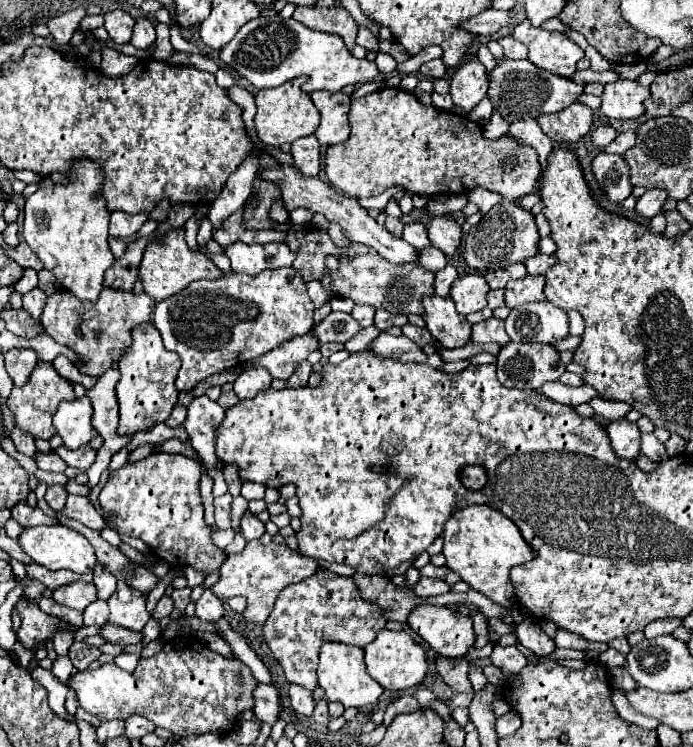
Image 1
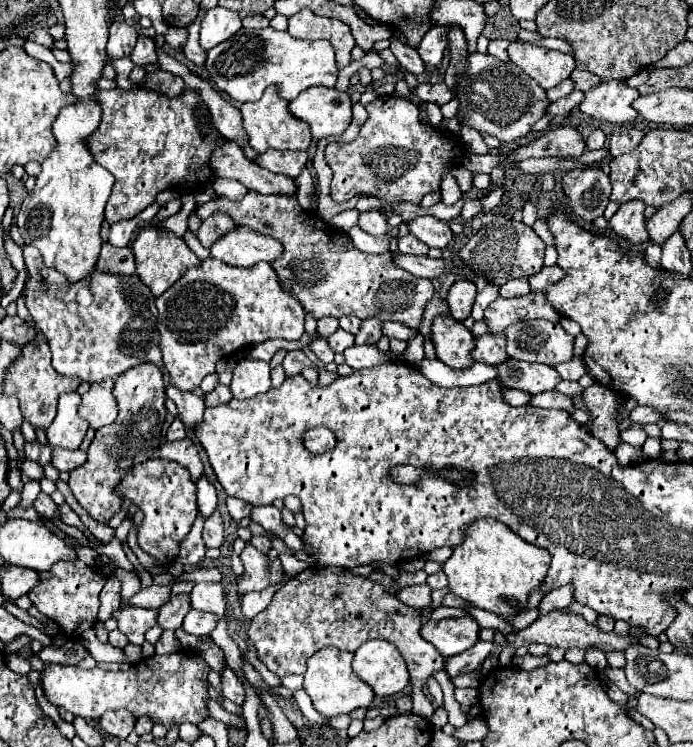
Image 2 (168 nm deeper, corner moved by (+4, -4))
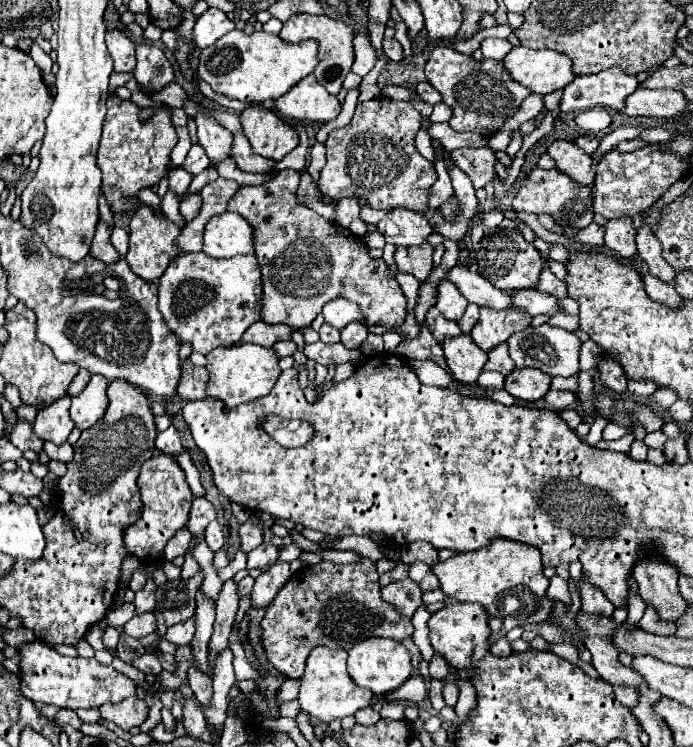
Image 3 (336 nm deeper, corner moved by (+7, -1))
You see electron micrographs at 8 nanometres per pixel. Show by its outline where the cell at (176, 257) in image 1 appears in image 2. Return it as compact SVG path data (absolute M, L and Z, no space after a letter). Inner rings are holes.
M145 225L139 229L137 239L133 241L133 255L135 255L135 265L137 265L137 275L139 279L151 289L151 293L155 297L159 297L163 291L167 291L171 287L171 283L175 283L189 265L199 265L201 261L197 259L197 255L185 245L185 241L157 225Z

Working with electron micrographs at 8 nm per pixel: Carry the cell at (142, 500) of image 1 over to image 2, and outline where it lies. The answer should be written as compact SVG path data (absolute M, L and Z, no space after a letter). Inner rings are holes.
M149 459L133 467L119 483L119 493L125 499L133 501L145 513L143 523L139 525L137 531L139 547L147 555L157 559L161 565L175 561L179 553L179 543L185 539L197 517L195 491L197 489L189 477L189 471L169 459Z

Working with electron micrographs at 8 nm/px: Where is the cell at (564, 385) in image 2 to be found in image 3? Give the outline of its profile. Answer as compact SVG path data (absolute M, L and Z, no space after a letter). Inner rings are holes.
M550 390L546 394L546 402L552 410L564 410L576 402L576 396L572 392L562 392L562 390Z

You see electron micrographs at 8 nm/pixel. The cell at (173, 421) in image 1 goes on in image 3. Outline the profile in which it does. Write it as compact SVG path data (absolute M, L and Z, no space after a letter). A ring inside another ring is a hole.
M170 426L168 430L160 432L158 438L156 438L156 448L164 454L176 454L182 450L182 444L180 444L180 434L174 426Z

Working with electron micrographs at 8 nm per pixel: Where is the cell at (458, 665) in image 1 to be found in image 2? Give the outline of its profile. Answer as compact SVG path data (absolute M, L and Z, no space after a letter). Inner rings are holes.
M313 565L291 577L291 581L275 593L269 607L255 615L249 627L249 639L255 643L259 659L277 677L305 673L305 661L321 647L335 645L337 649L353 653L369 639L385 639L393 643L407 661L412 691L415 691L411 696L412 713L429 720L435 707L422 691L423 686L433 671L445 667L445 657L441 657L439 651L419 635L419 629L421 613L399 603L397 597L375 581L353 575L343 567Z

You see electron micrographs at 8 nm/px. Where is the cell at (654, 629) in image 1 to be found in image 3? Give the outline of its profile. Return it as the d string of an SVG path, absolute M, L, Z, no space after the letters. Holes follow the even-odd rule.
M647 605L644 616L639 622L639 627L644 631L659 636L672 636L677 627L672 622L662 622L653 606Z

